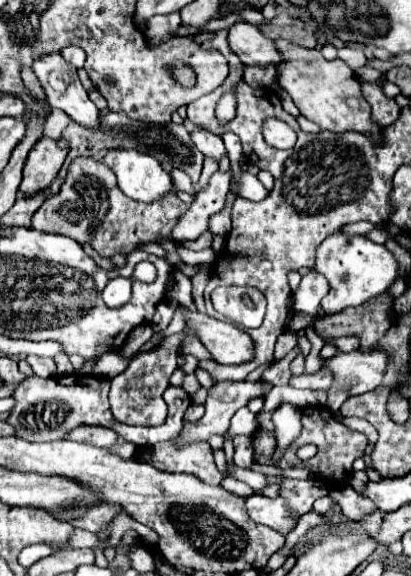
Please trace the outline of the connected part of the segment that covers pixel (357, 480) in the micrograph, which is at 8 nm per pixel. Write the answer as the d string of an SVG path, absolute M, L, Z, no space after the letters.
M353 471L349 478L350 486L359 494L364 492L364 482L368 480L365 471Z

